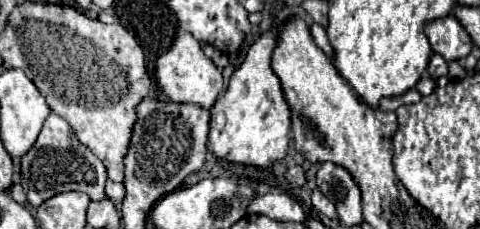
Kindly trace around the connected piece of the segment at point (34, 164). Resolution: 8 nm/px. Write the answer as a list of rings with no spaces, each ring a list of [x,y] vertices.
[[[50,113],[50,117],[46,119],[40,131],[38,141],[22,157],[20,185],[28,197],[28,203],[34,209],[38,209],[46,199],[58,193],[68,193],[68,191],[82,191],[92,201],[106,199],[106,191],[104,191],[106,181],[108,181],[108,175],[106,175],[104,163],[76,139],[70,125],[62,117]]]

